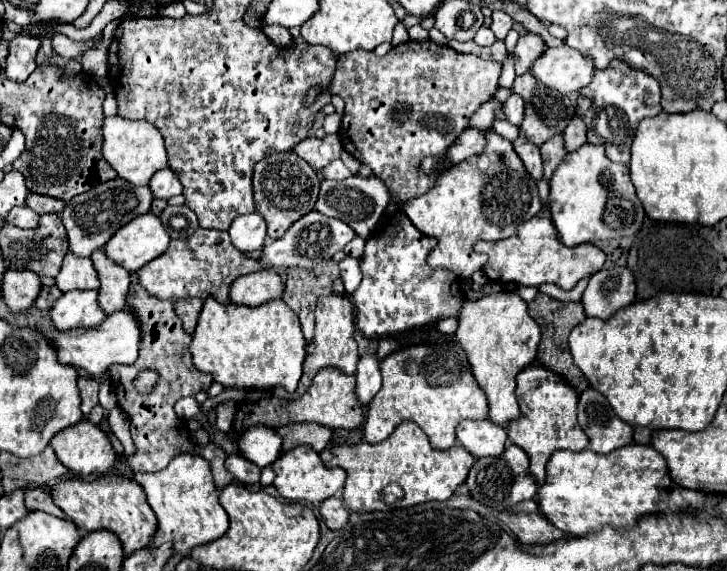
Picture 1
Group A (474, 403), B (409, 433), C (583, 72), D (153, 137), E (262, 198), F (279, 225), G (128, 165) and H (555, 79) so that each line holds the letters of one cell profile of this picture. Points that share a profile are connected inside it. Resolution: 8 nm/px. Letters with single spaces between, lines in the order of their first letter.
A
B
C H
D G
E F

